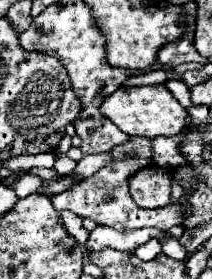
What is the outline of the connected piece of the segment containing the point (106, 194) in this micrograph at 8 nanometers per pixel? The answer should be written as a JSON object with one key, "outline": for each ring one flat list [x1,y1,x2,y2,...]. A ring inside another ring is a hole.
{"outline":[[130,138,126,144,120,144,116,148,112,148,114,152,114,160,110,164,106,164,104,168,100,168,94,176,82,180,80,184,76,184,74,188,70,188,70,192,62,192,58,196,52,198,52,204,56,210,70,210,74,214,78,214,80,218,90,218,96,224,102,226,110,226,116,228,118,232,126,232,126,230,136,230,136,228,160,228,160,230,168,230,176,224,182,222,180,214,182,208,178,204,168,204,166,208,156,210,142,210,138,206,134,206,134,200,128,192,128,176,134,174,134,170,146,168,152,164,152,148,150,148,150,140,146,138]]}

